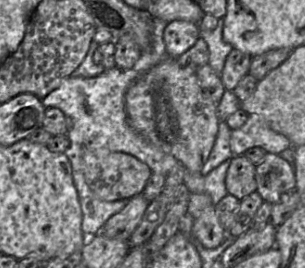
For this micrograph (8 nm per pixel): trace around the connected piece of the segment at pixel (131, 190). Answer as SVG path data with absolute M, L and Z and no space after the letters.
M84 149L82 162L88 186L99 199L104 201L130 200L133 196L142 194L152 174L149 166L136 157L108 149Z

